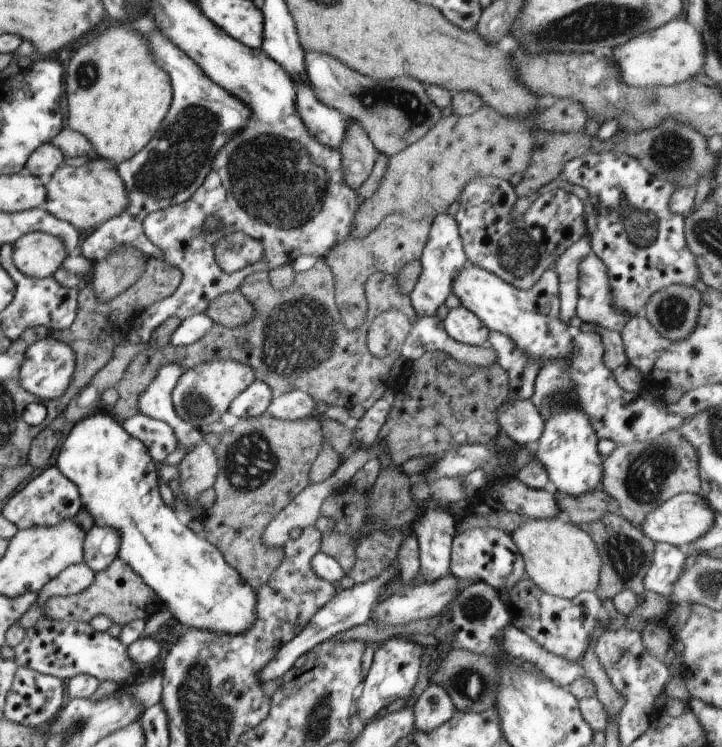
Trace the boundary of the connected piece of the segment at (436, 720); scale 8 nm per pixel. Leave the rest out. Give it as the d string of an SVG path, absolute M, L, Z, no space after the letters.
M430 682L423 693L418 696L413 708L415 728L424 731L434 730L440 724L448 722L457 710L448 692L434 682Z

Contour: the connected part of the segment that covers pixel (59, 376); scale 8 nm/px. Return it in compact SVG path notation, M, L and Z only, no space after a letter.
M48 334L27 348L23 366L20 368L20 384L24 390L40 398L40 400L58 399L66 392L74 369L76 368L76 352L71 344L53 338Z

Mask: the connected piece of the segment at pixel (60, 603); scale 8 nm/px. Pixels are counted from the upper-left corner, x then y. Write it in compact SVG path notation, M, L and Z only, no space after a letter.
M120 558L108 568L96 573L93 584L76 596L50 597L42 608L46 620L89 622L98 615L106 615L112 622L125 625L135 620L146 620L160 612L163 605L159 596Z

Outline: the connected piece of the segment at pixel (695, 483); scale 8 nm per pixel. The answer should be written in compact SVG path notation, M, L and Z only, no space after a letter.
M674 430L644 442L617 445L603 459L601 488L618 500L621 515L638 529L644 518L663 502L679 493L700 494L699 456L696 448Z

